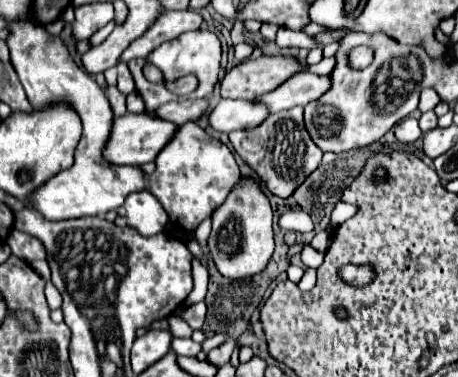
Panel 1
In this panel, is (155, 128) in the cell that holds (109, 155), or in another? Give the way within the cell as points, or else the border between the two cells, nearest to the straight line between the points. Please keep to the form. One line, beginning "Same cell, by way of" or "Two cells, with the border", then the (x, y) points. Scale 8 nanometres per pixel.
Same cell, by way of (153, 128)

